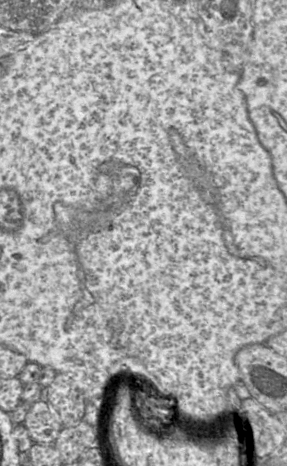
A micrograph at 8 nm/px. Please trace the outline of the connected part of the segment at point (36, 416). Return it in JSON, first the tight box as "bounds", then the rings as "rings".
{"bounds":[24,399,64,444],"rings":[[[40,399],[31,404],[24,426],[34,443],[54,444],[64,427],[51,405]]]}

